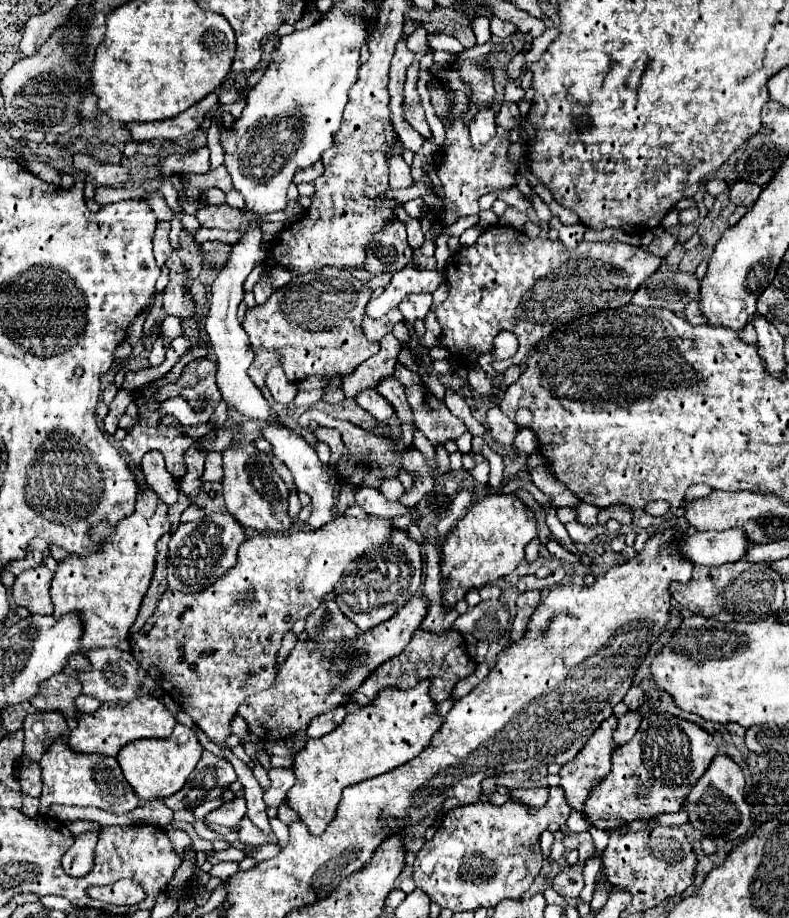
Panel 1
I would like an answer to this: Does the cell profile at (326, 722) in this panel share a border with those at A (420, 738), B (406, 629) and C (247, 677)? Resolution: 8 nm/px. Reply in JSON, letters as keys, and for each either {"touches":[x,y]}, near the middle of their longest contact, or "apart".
{"A":{"touches":[330,732]},"B":{"touches":[323,713]},"C":"apart"}

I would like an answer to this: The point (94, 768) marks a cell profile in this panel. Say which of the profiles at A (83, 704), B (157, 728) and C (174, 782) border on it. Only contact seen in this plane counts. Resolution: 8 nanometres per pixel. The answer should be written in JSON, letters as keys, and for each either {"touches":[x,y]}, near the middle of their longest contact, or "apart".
{"A":"apart","B":{"touches":[86,753]},"C":{"touches":[127,780]}}

